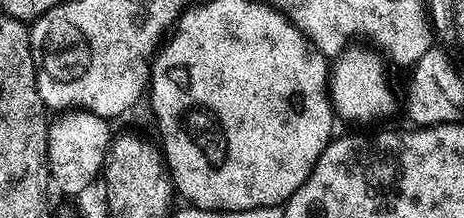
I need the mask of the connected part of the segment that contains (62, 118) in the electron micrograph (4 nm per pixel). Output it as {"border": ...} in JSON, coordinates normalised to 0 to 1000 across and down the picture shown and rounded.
{"border":[[[153,500],[108,550],[101,592],[101,757],[110,775],[116,853],[168,867],[192,849],[220,789],[231,697],[239,670],[244,601],[237,601],[233,550],[220,546],[196,509]]]}

